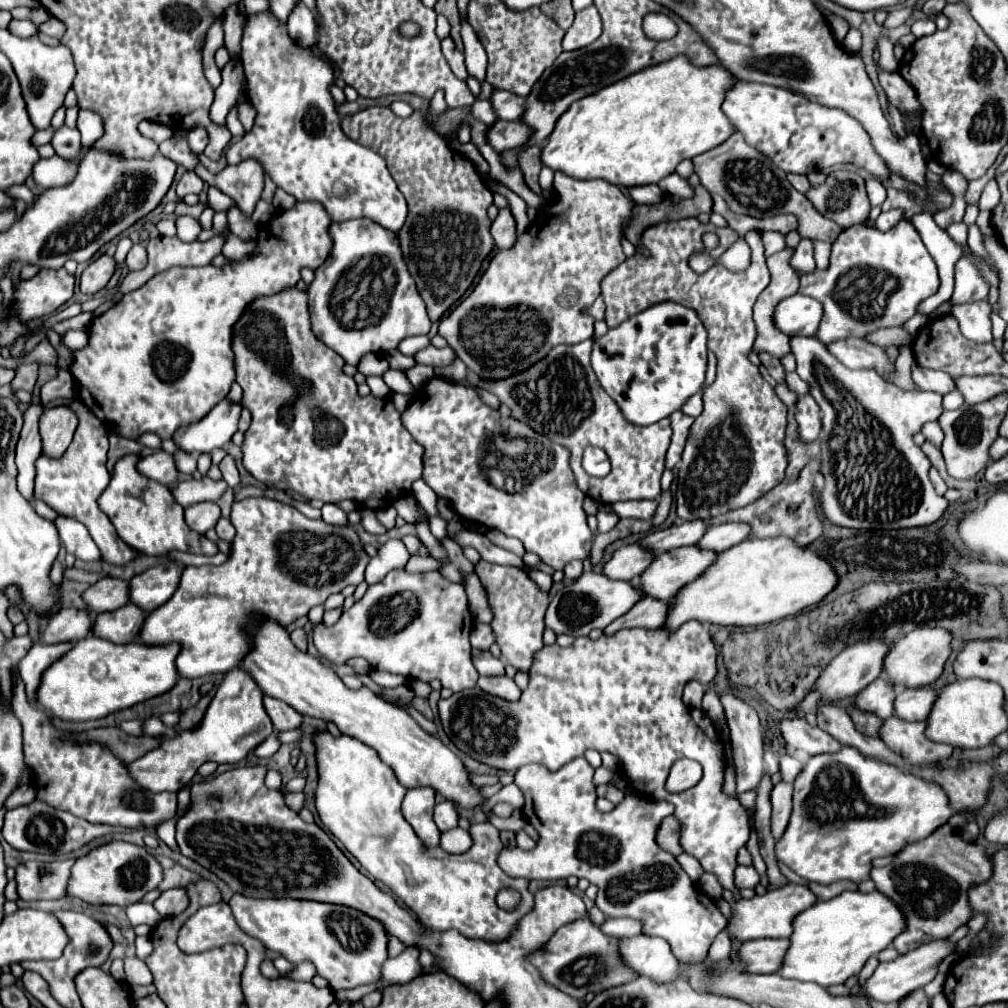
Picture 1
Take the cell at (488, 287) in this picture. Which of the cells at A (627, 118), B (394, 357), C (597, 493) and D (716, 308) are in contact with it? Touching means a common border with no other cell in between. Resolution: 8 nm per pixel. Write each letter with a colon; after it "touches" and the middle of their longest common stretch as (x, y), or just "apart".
A: touches (588, 179)
B: apart
C: touches (530, 365)
D: touches (608, 273)

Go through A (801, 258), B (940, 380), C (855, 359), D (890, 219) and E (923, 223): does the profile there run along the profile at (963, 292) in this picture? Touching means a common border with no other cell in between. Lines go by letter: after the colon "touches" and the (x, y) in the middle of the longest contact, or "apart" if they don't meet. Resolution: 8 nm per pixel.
A: apart
B: apart
C: apart
D: apart
E: touches (954, 277)

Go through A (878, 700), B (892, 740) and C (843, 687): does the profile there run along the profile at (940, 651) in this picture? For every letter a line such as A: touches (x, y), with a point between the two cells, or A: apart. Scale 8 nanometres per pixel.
A: touches (890, 682)
B: apart
C: touches (883, 660)

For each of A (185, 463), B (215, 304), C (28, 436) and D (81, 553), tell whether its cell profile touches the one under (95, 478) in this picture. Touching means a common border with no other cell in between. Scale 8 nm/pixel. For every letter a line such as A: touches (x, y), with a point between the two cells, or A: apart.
A: apart
B: touches (95, 416)
C: touches (35, 476)
D: touches (87, 531)

